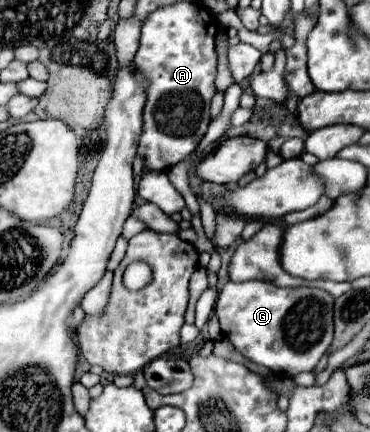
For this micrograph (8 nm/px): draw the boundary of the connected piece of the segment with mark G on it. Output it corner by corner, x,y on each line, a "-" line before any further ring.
228,281
218,295
214,311
220,319
224,337
228,337
244,357
276,373
286,373
288,377
294,377
302,371
314,371
316,363
330,347
334,327
332,303
334,303
332,295
316,287
278,287
268,281
244,281
244,283

